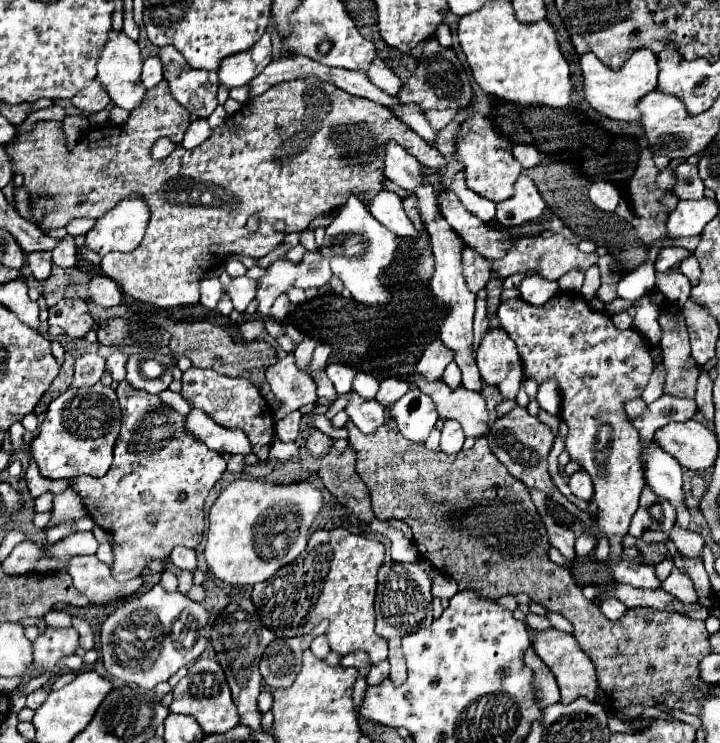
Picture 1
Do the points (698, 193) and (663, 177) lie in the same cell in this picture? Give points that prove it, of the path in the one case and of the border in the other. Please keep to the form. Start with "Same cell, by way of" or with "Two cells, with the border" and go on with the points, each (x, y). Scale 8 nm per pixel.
Two cells, with the border (673, 193), (673, 189), (676, 183), (674, 167)

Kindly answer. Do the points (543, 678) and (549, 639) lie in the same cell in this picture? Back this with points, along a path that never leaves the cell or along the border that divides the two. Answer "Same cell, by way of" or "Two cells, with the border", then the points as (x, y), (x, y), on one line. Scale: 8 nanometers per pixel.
Two cells, with the border (531, 647), (534, 647), (536, 654), (542, 658), (544, 664), (554, 673), (561, 694), (560, 703)

